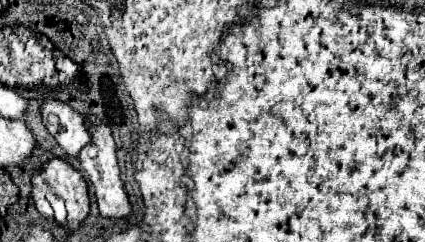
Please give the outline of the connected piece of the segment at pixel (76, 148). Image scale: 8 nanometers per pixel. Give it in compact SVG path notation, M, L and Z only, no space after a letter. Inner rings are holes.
M46 100L42 104L42 118L48 132L58 140L68 156L80 156L82 148L90 142L88 122L80 112L74 112L70 106Z

